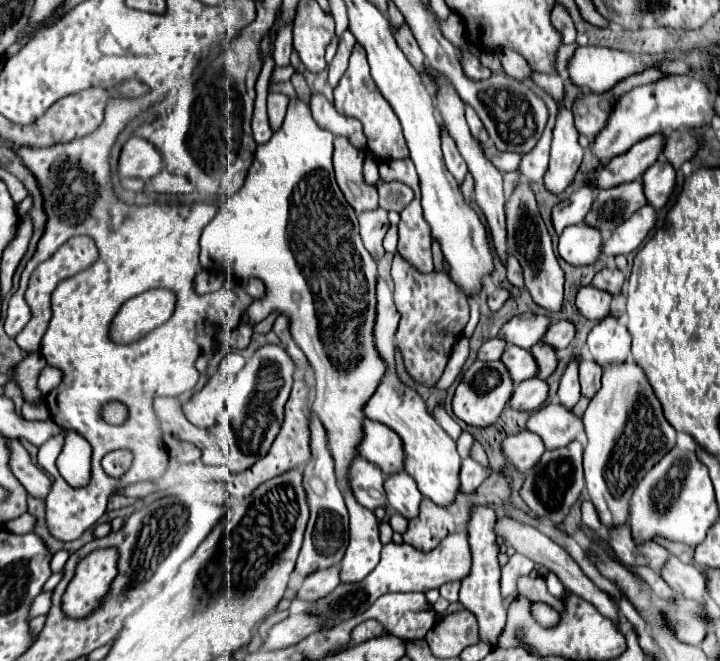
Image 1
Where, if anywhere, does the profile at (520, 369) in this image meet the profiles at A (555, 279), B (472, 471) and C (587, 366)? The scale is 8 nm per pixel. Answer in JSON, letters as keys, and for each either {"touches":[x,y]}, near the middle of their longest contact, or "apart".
{"A":"apart","B":"apart","C":"apart"}

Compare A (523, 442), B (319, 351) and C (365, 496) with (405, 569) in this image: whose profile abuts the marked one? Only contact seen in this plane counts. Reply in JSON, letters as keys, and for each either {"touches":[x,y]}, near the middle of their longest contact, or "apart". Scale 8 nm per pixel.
{"A":"apart","B":{"touches":[369,573]},"C":"apart"}

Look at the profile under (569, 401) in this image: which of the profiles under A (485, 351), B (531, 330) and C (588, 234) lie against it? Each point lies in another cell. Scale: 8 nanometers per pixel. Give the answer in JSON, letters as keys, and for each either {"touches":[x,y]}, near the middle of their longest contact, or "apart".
{"A":"apart","B":"apart","C":"apart"}

